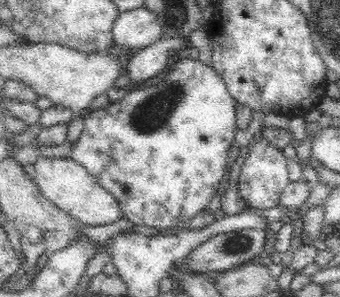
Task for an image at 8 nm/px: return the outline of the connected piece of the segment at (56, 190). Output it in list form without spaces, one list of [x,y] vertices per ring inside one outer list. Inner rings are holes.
[[[40,157],[35,166],[35,180],[47,200],[58,205],[71,218],[85,225],[105,225],[122,218],[118,201],[79,163],[71,158]]]

